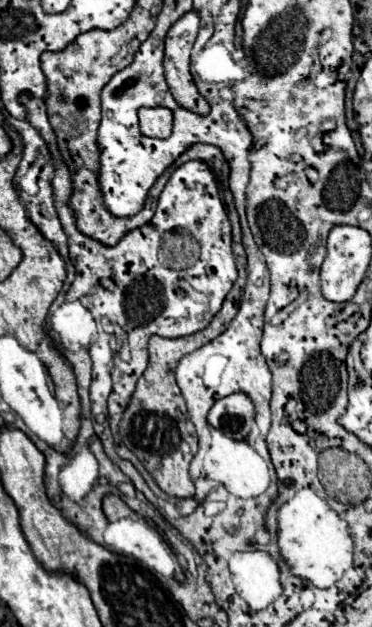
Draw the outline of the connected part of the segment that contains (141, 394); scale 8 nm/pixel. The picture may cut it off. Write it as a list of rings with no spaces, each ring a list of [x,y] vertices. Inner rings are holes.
[[[240,241],[232,243],[232,253],[234,253],[236,267],[238,267],[238,279],[236,279],[232,291],[228,293],[228,297],[224,299],[220,313],[212,319],[212,323],[206,329],[202,329],[194,335],[178,337],[178,339],[164,339],[158,335],[150,337],[148,369],[138,379],[136,391],[134,391],[134,395],[124,411],[124,417],[120,421],[122,443],[142,461],[142,465],[148,469],[148,473],[154,477],[154,481],[158,483],[158,487],[164,493],[168,493],[172,497],[180,497],[180,499],[194,497],[194,483],[190,479],[188,465],[198,449],[198,439],[196,439],[196,429],[188,417],[184,397],[176,385],[174,369],[184,355],[200,349],[202,345],[210,343],[220,333],[224,333],[228,329],[230,321],[234,319],[234,315],[238,313],[240,297],[242,297],[244,285],[246,285],[246,253],[244,253],[244,247]]]

